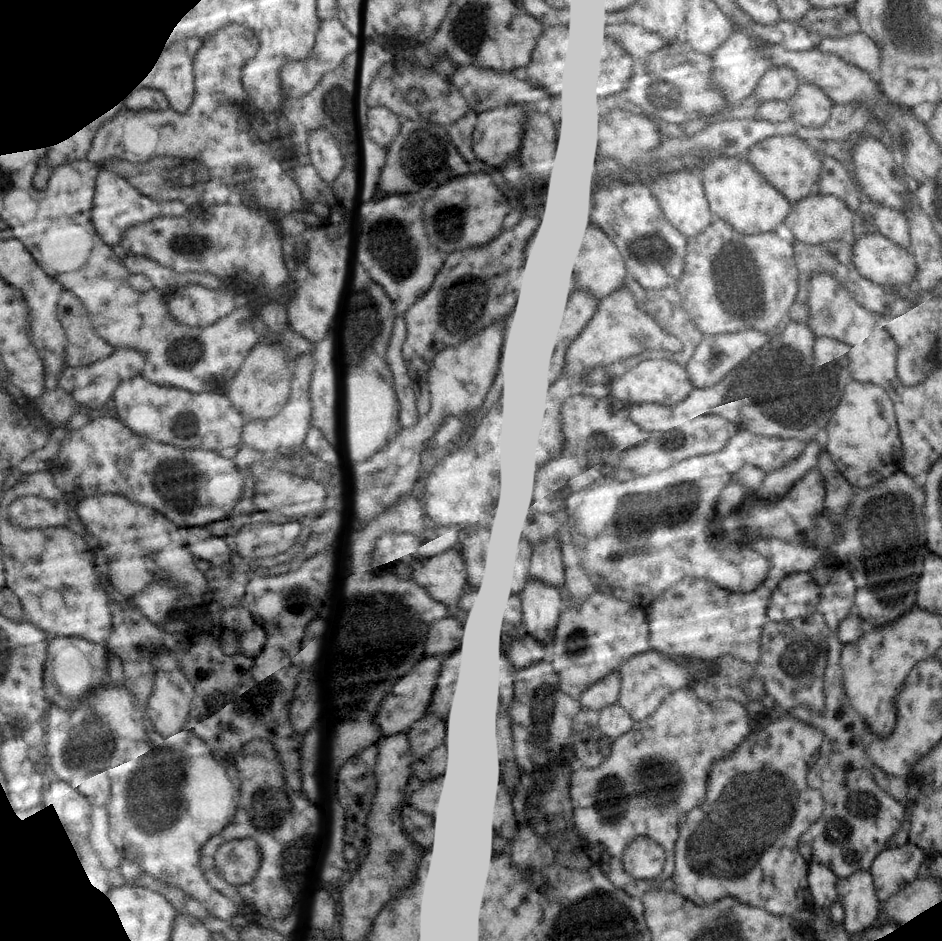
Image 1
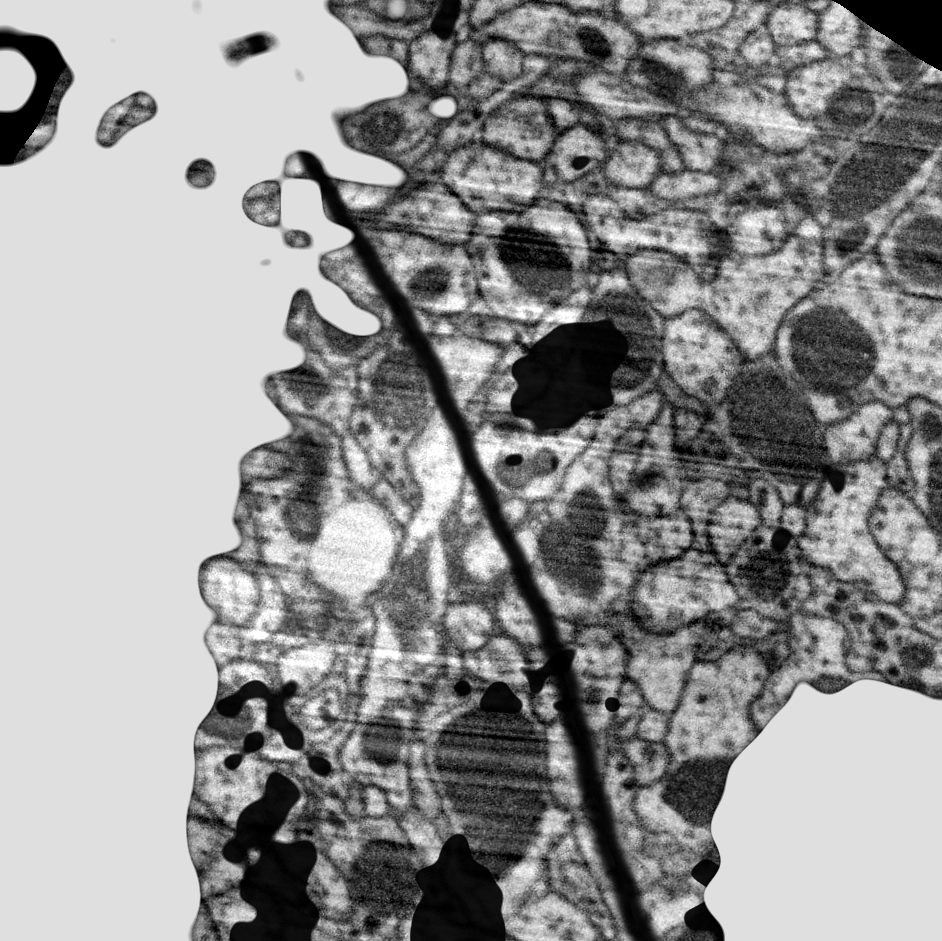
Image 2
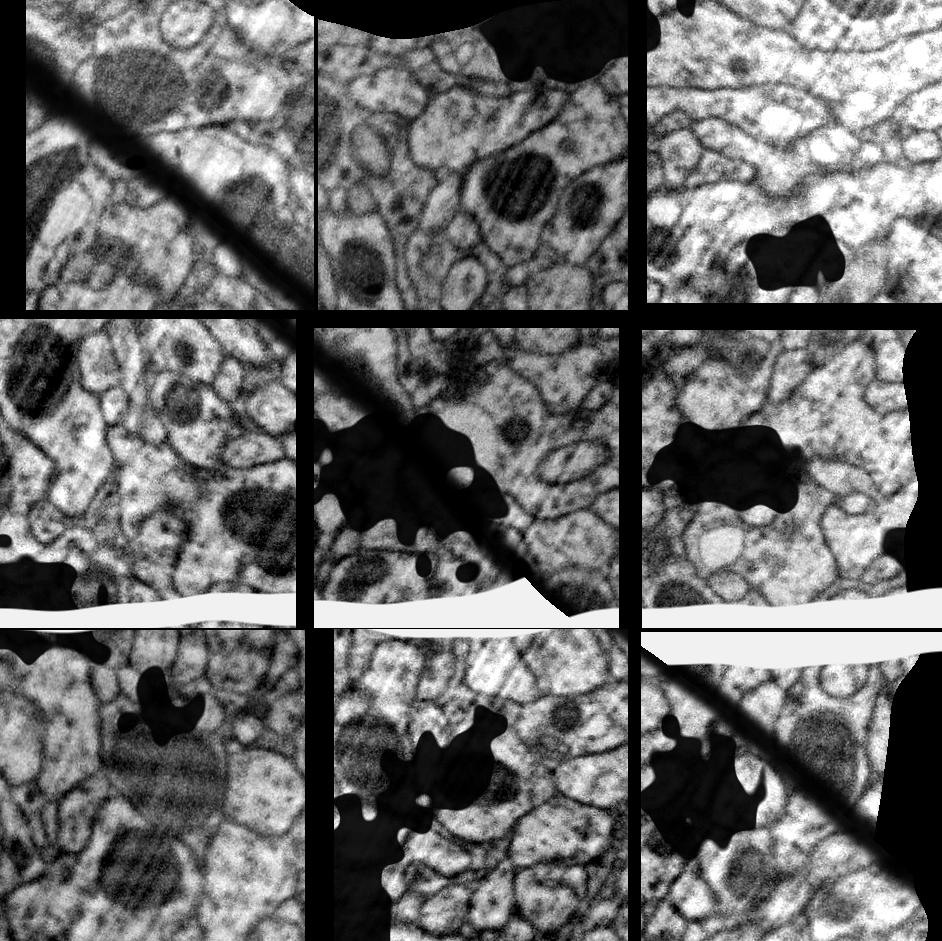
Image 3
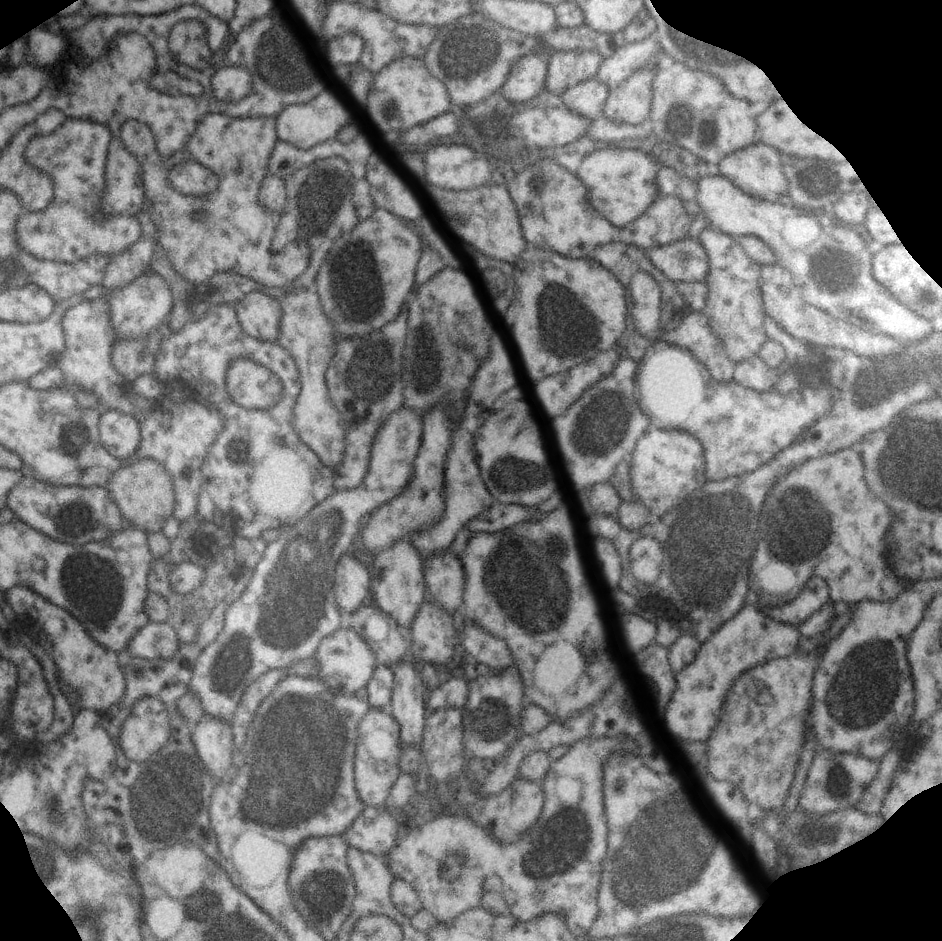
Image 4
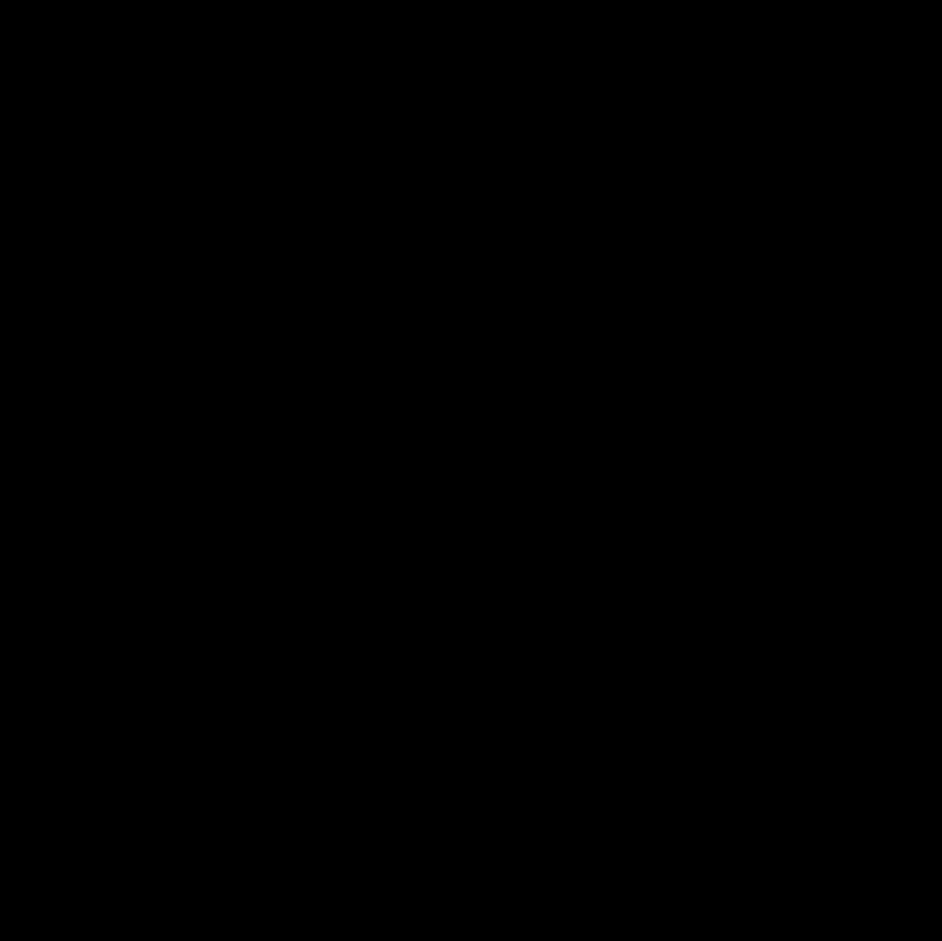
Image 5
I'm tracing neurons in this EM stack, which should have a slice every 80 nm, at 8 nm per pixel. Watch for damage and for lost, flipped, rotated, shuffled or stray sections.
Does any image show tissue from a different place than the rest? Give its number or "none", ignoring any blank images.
none

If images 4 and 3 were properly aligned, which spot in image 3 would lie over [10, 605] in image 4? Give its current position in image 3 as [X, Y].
[558, 95]

